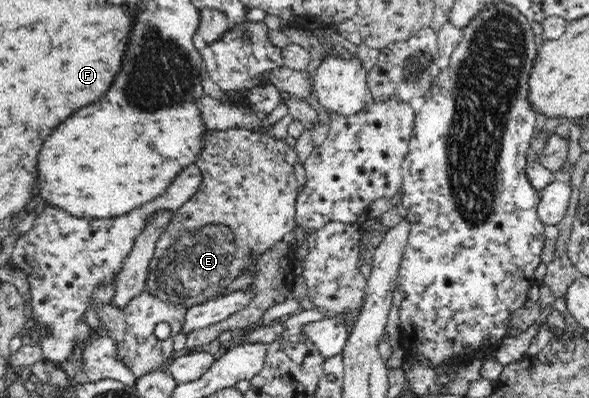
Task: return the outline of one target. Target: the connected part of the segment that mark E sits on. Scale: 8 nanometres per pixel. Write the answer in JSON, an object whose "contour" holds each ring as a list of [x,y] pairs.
{"contour":[[[231,128],[225,131],[207,130],[204,135],[203,149],[195,163],[197,168],[201,170],[201,185],[199,185],[199,189],[189,201],[173,212],[172,219],[168,222],[167,230],[160,234],[154,257],[149,263],[145,290],[163,302],[171,302],[172,305],[184,305],[185,308],[203,305],[207,301],[225,296],[226,288],[249,267],[253,267],[257,263],[255,262],[257,257],[263,257],[267,251],[275,251],[275,245],[283,239],[289,238],[295,230],[297,226],[297,221],[295,221],[295,217],[297,217],[295,202],[300,192],[300,187],[297,185],[297,180],[295,180],[294,167],[296,162],[297,152],[295,148],[290,147],[285,140],[274,139],[269,133],[259,134],[259,132],[243,128]]]}

